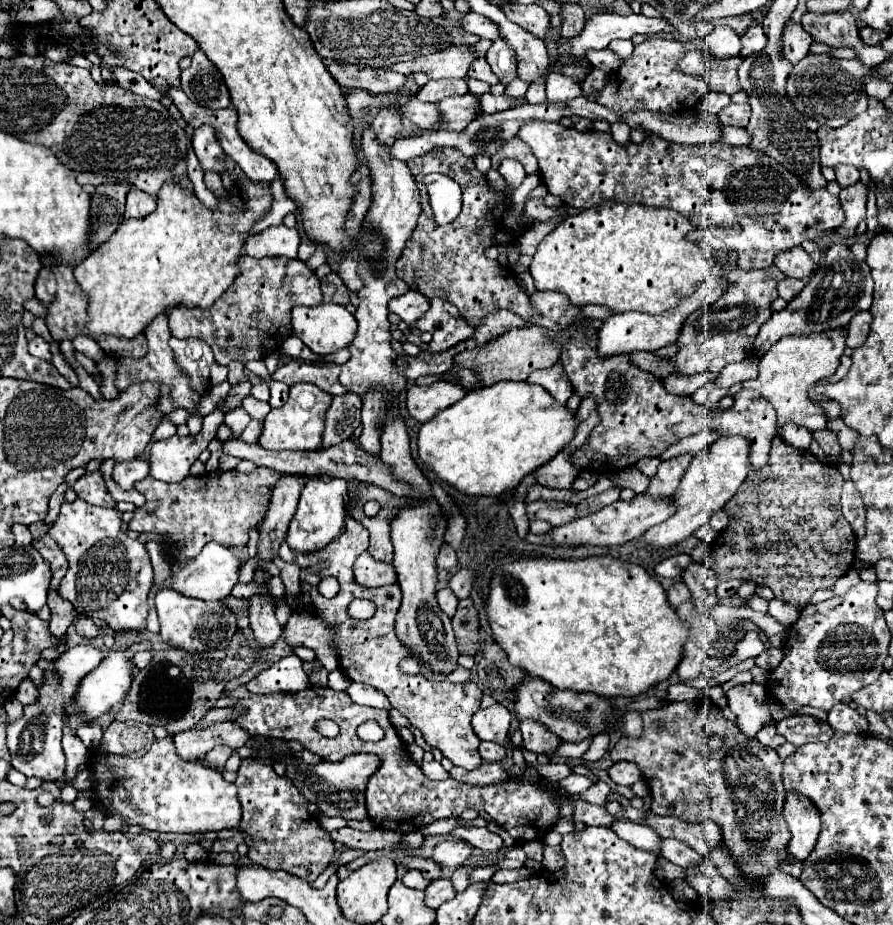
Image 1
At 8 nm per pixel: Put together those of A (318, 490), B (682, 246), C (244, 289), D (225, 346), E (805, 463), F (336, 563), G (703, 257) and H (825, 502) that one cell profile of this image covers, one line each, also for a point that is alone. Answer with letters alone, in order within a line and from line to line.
A
B G
C D
E H
F

